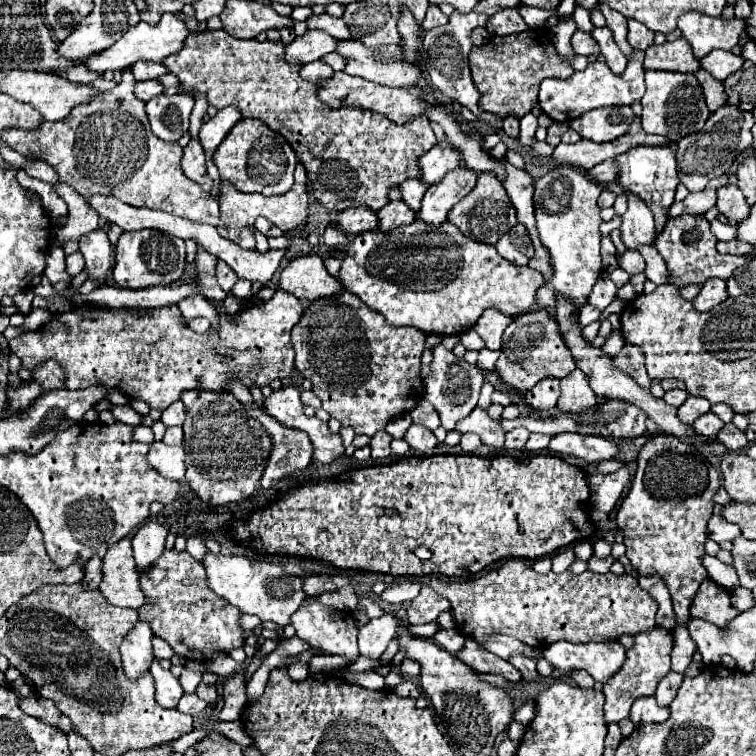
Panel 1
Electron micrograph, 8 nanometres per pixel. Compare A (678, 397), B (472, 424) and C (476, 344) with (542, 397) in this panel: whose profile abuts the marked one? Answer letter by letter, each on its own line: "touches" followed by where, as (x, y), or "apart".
A: apart
B: apart
C: apart

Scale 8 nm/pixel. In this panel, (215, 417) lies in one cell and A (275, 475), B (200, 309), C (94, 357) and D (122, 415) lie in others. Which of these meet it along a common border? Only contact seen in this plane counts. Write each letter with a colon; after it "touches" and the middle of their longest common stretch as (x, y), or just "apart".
A: touches (269, 438)
B: apart
C: touches (200, 388)
D: apart

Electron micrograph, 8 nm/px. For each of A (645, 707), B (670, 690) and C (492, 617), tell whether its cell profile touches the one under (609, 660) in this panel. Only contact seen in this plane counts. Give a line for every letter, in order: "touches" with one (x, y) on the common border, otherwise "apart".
A: apart
B: apart
C: touches (579, 643)

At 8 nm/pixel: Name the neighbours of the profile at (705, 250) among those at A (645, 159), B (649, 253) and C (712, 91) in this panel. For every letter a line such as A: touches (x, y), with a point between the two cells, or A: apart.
A: touches (662, 227)
B: touches (663, 260)
C: apart

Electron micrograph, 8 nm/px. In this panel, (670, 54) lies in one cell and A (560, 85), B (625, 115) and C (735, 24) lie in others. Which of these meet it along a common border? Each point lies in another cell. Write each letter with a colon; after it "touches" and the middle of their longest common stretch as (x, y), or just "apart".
A: touches (643, 60)
B: apart
C: touches (691, 47)

